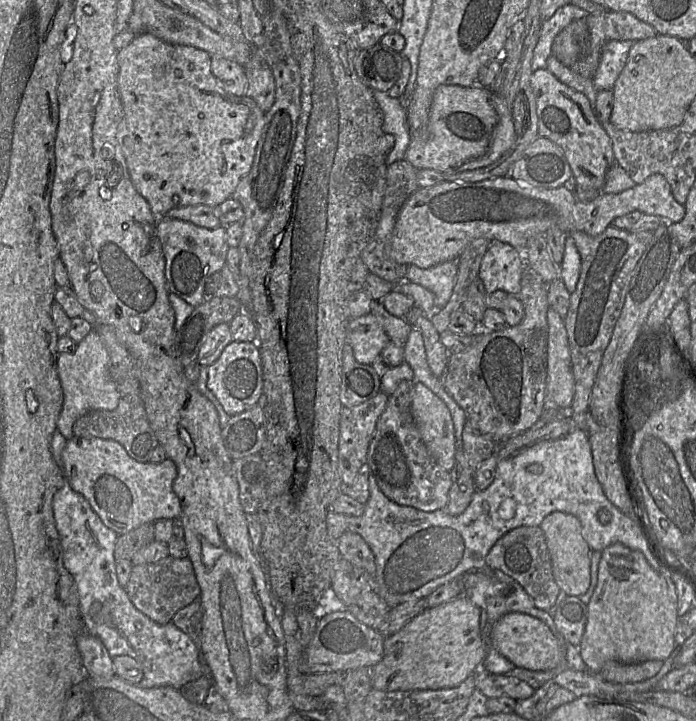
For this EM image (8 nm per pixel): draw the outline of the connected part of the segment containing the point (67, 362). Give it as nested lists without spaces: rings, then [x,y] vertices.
[[[96,322],[95,327],[85,337],[82,342],[78,343],[76,352],[74,353],[60,353],[58,358],[58,374],[62,384],[64,393],[64,403],[62,411],[57,421],[57,430],[67,439],[72,439],[74,434],[74,425],[76,421],[85,415],[87,412],[92,410],[114,410],[117,408],[120,401],[120,393],[117,389],[115,381],[111,378],[110,368],[110,357],[105,347],[100,333],[96,326],[101,325]]]

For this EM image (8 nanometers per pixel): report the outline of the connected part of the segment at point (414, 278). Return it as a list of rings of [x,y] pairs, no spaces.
[[[450,260],[427,268],[407,265],[405,280],[419,284],[434,295],[435,310],[448,302],[458,273],[458,261]]]

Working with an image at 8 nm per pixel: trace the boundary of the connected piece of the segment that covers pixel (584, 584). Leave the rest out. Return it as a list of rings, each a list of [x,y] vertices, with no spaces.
[[[555,511],[548,514],[539,527],[545,537],[554,580],[561,592],[567,596],[581,596],[590,584],[591,549],[582,536],[580,522],[571,514]]]

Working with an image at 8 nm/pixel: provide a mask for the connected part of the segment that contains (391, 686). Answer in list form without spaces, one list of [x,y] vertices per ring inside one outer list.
[[[461,595],[449,602],[441,604],[436,607],[425,609],[419,615],[410,620],[402,629],[393,635],[386,637],[384,641],[384,655],[383,658],[372,667],[372,686],[373,688],[381,691],[410,691],[410,690],[438,690],[454,688],[461,684],[468,676],[474,673],[478,673],[482,662],[486,656],[488,650],[487,639],[484,638],[481,632],[481,623],[484,621],[484,614],[482,611],[475,606],[467,597]]]

